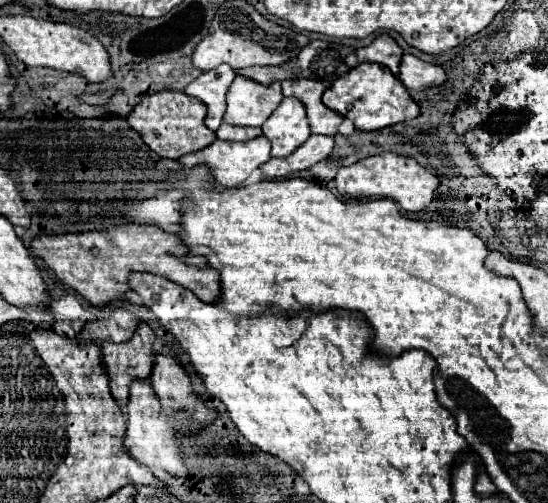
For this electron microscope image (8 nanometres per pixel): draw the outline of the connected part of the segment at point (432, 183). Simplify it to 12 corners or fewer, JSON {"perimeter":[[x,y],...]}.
{"perimeter":[[382,152],[338,168],[344,198],[430,204],[438,176],[414,158]]}

